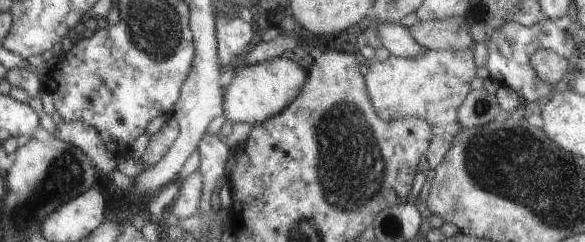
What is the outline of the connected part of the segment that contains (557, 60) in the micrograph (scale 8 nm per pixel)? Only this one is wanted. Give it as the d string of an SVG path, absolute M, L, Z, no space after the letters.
M536 49L529 58L529 65L539 80L552 85L559 85L567 71L567 59L546 49Z

